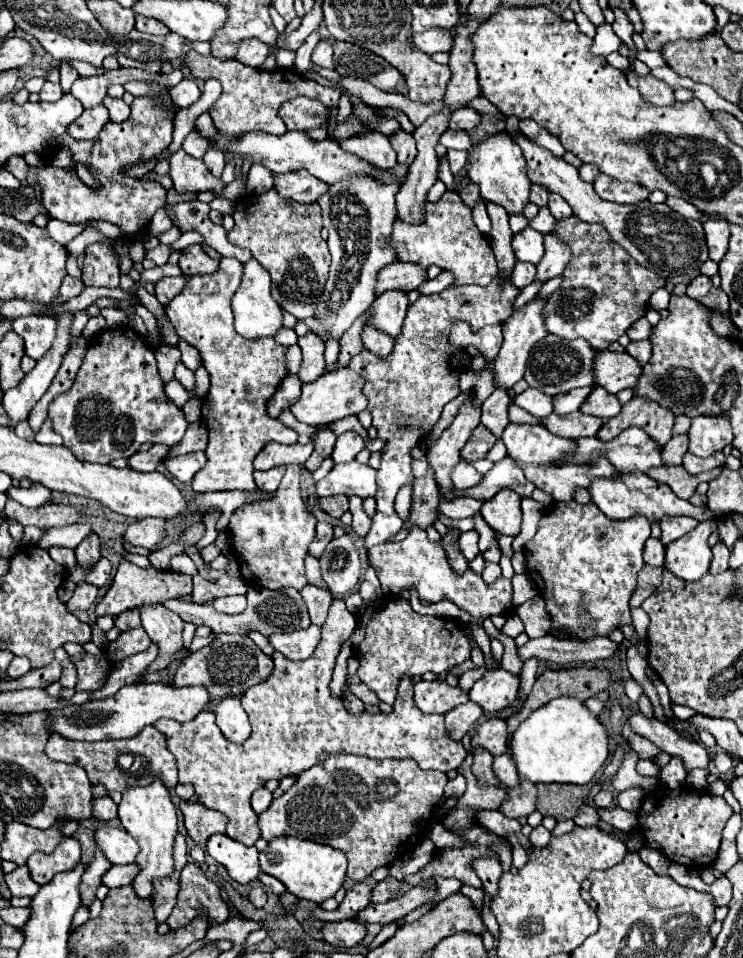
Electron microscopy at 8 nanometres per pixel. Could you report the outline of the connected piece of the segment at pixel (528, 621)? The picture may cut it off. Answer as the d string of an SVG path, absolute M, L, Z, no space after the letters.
M535 596L527 602L523 602L521 606L517 606L515 614L523 620L525 632L527 632L529 638L539 638L539 636L549 634L551 618L545 610L545 602L543 602L541 596Z

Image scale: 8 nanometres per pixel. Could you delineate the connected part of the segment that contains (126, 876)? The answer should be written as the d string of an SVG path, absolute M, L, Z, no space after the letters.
M135 862L133 864L125 864L125 866L111 866L103 874L103 884L109 886L109 888L129 886L129 884L133 884L137 874L139 874L139 866Z

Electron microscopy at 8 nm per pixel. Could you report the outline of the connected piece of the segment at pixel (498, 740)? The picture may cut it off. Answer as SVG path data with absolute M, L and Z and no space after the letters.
M491 718L481 724L473 736L473 746L485 746L493 756L507 752L507 724L505 720Z

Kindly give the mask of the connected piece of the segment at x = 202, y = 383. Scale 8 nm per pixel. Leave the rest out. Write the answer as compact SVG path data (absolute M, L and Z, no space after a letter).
M199 366L195 370L195 378L197 378L197 392L195 392L195 396L197 398L203 398L209 392L209 376L207 376L207 370L203 366Z

